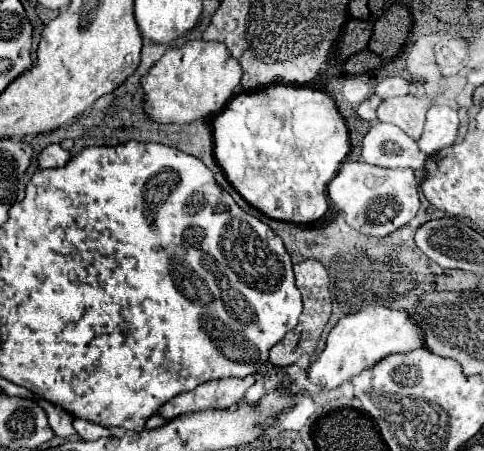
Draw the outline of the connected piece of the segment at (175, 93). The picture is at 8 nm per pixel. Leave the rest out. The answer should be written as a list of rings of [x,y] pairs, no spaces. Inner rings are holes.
[[[190,39],[182,47],[168,49],[158,63],[142,77],[146,93],[146,113],[158,123],[192,123],[196,119],[220,113],[240,85],[242,67],[228,55],[222,43]]]

